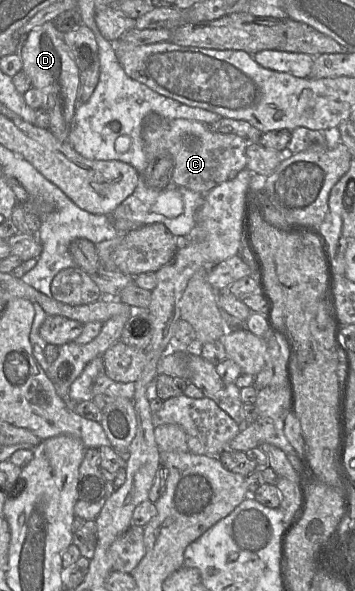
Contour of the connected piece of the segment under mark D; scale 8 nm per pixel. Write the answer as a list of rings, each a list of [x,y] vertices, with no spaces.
[[[51,21],[34,28],[26,35],[20,58],[22,70],[31,79],[31,87],[42,94],[41,107],[49,115],[48,129],[59,141],[66,142],[76,110],[80,71],[67,50],[63,35]]]

